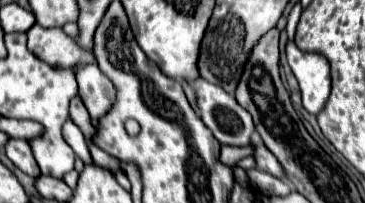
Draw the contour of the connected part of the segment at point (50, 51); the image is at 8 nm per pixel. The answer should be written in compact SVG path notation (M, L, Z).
M34 23L26 31L26 35L28 35L28 49L36 57L42 57L42 61L46 61L48 65L58 65L58 67L70 69L74 65L86 65L86 63L94 61L92 51L78 49L76 41L58 27L46 29L46 27Z

